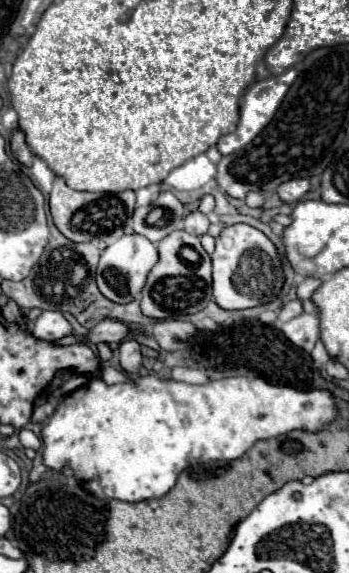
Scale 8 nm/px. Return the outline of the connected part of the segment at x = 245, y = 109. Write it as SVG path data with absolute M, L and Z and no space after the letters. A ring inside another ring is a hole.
M289 69L289 71L281 73L281 75L273 75L273 77L255 81L255 83L245 91L245 95L243 95L243 99L241 99L241 103L239 103L239 125L237 125L235 133L233 133L233 135L223 135L223 137L217 141L217 149L219 149L221 155L229 155L229 153L233 153L233 151L237 151L237 149L243 149L247 143L251 143L251 141L267 127L267 123L273 119L275 111L279 109L279 105L281 105L285 93L289 91L289 87L291 87L291 83L295 81L295 77L297 77L297 71L295 71L295 69Z

